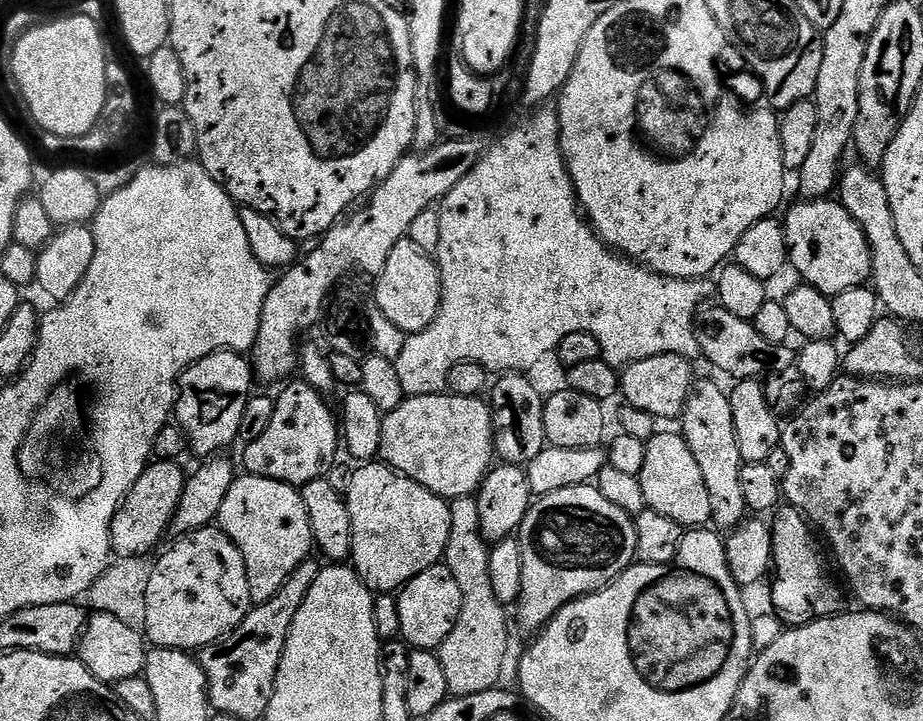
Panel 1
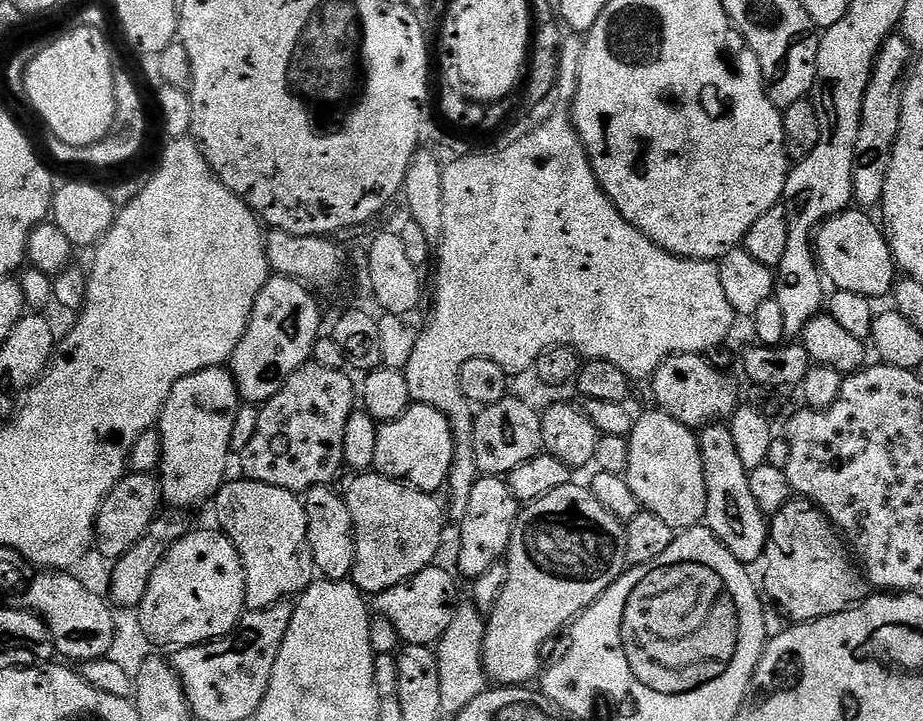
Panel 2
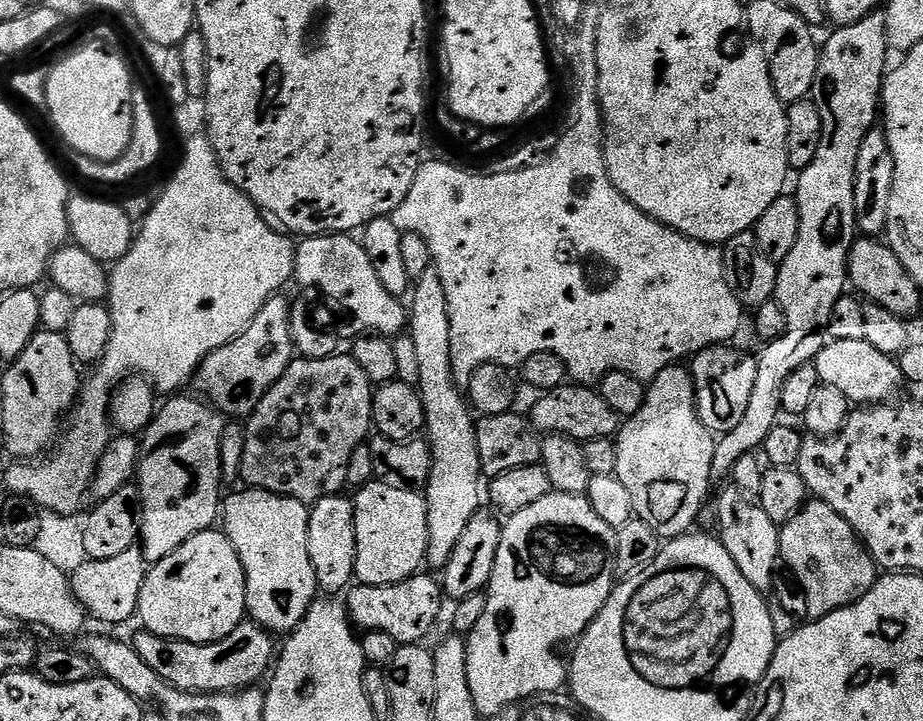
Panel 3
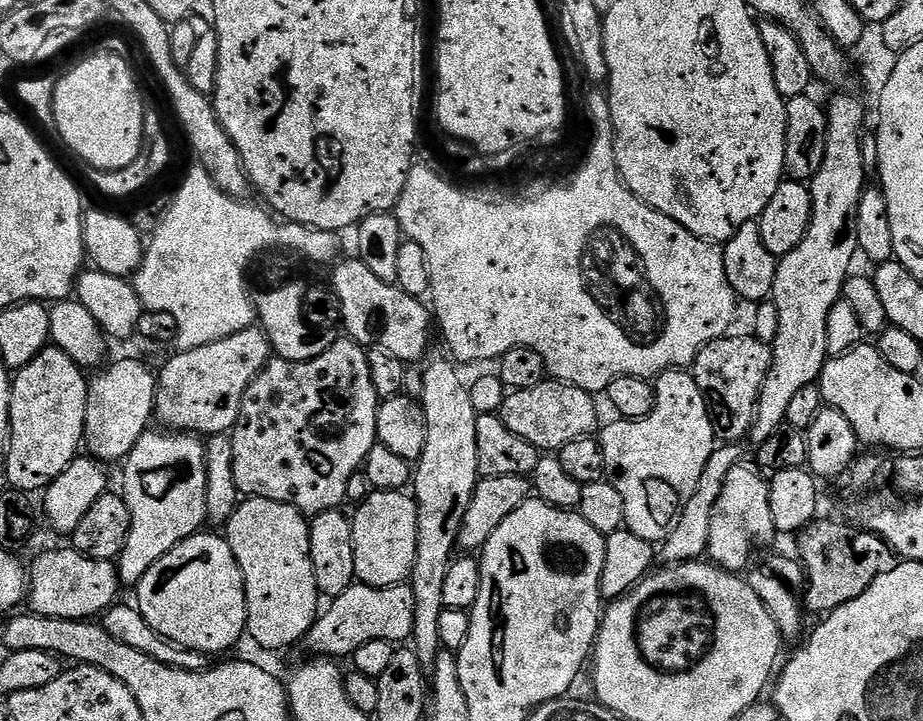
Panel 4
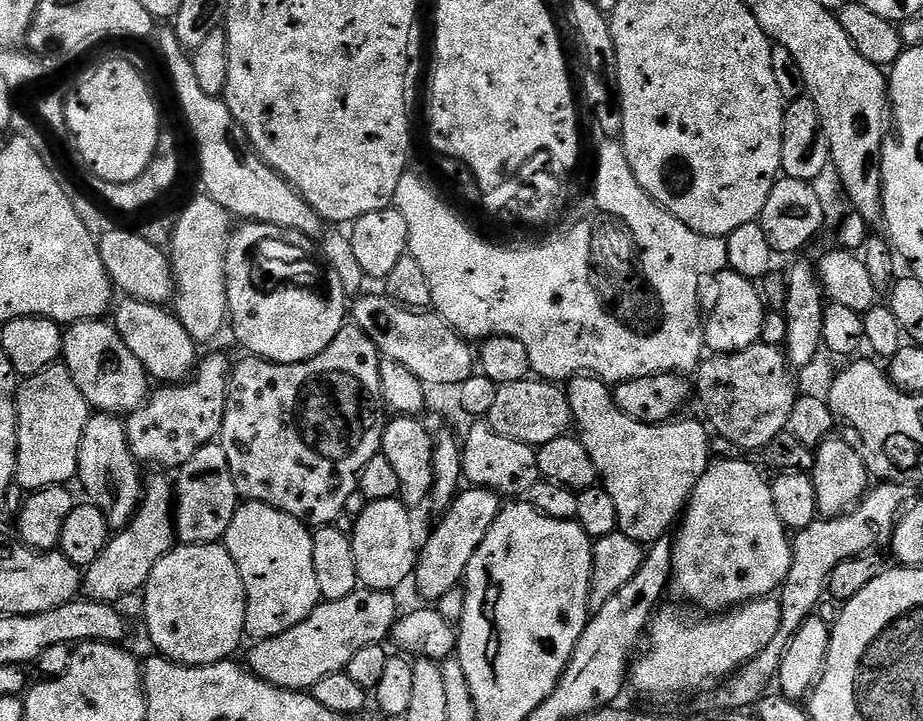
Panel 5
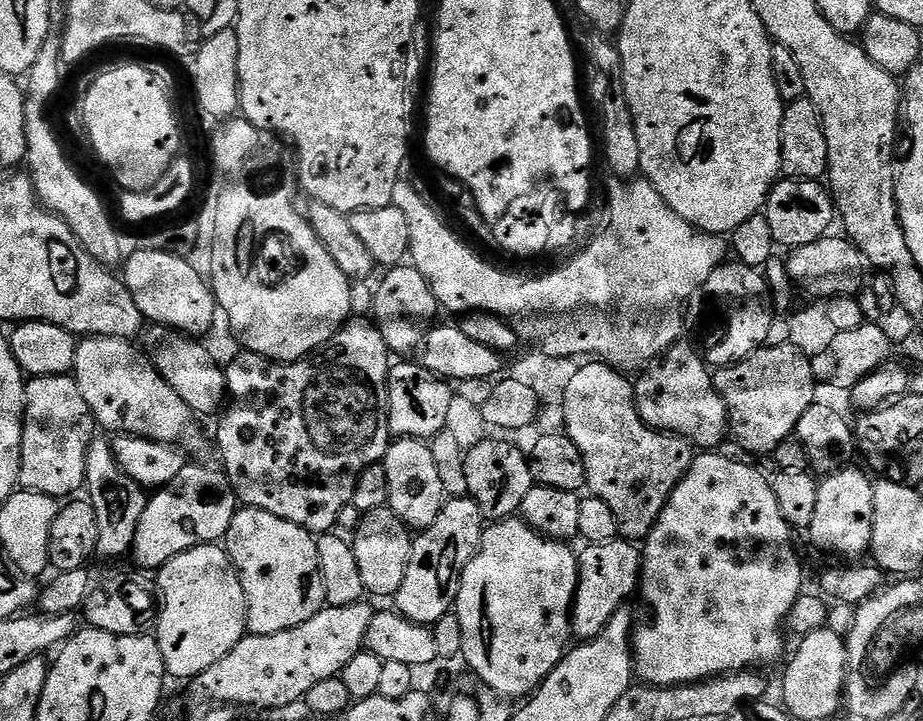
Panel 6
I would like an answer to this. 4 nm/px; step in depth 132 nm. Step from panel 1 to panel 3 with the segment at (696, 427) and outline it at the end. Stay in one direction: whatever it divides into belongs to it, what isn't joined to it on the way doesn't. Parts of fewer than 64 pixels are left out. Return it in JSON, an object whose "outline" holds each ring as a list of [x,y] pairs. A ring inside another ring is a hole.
{"outline":[[[735,486],[724,488],[720,492],[720,497],[716,500],[716,520],[720,523],[718,539],[723,544],[724,549],[734,558],[734,566],[742,570],[746,582],[754,586],[762,594],[768,594],[772,588],[772,575],[776,572],[776,564],[781,563],[780,559],[780,529],[772,521],[770,514],[762,510],[759,503],[752,504],[747,495]]]}

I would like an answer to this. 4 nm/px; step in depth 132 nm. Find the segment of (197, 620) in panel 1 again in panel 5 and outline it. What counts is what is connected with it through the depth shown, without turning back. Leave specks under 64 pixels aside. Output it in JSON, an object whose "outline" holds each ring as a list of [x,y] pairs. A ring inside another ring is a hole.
{"outline":[[[223,543],[214,544],[180,544],[173,547],[171,552],[167,552],[158,562],[158,566],[154,566],[154,570],[150,574],[147,584],[142,589],[142,597],[144,596],[144,624],[148,627],[148,636],[152,639],[152,644],[157,653],[172,660],[176,664],[186,664],[188,667],[206,666],[207,664],[217,664],[223,660],[235,657],[236,651],[240,648],[240,643],[246,640],[244,627],[246,626],[246,590],[242,586],[242,574],[238,574],[238,566],[234,562],[234,558],[230,558],[230,554],[224,549]]]}

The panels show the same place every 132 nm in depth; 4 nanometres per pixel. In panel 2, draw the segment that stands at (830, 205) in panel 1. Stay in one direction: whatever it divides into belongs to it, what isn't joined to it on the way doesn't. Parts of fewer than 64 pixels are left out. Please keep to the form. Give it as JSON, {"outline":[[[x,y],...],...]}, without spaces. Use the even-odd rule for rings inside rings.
{"outline":[[[845,210],[837,216],[831,216],[816,229],[814,237],[814,251],[816,263],[820,265],[821,273],[829,285],[836,290],[850,290],[850,294],[862,294],[869,300],[879,301],[879,296],[884,296],[893,291],[898,279],[898,265],[892,256],[892,247],[888,244],[883,227],[871,220],[869,213],[864,210]]]}

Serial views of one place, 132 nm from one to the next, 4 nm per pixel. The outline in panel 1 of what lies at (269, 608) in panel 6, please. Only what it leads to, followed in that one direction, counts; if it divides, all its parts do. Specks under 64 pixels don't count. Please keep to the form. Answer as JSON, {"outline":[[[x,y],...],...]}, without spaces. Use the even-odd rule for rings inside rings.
{"outline":[[[237,475],[222,501],[218,527],[238,546],[246,562],[253,605],[274,599],[286,578],[290,578],[290,574],[294,574],[294,570],[314,552],[310,514],[300,496],[300,488],[270,478]]]}

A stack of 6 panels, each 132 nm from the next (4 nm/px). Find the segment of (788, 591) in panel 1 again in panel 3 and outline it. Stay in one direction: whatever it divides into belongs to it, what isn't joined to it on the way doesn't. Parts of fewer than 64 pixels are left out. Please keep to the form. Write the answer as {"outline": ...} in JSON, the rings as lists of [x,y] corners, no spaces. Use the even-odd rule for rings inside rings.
{"outline":[[[809,499],[780,529],[780,559],[804,591],[809,621],[821,620],[862,599],[876,585],[878,566],[860,536],[826,502]]]}

